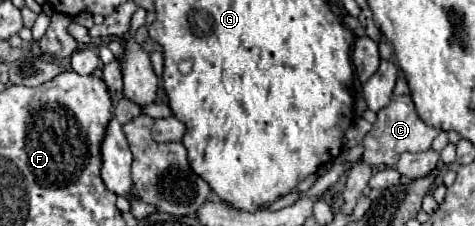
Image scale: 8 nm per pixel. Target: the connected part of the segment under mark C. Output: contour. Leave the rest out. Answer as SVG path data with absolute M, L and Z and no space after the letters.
M394 95L392 101L378 111L378 119L372 125L372 131L364 137L364 155L362 159L376 167L376 165L384 165L384 167L394 167L398 163L398 157L406 151L410 153L420 153L420 151L428 151L432 147L434 137L438 135L438 131L430 125L426 125L418 113L416 107L412 103L410 95Z

